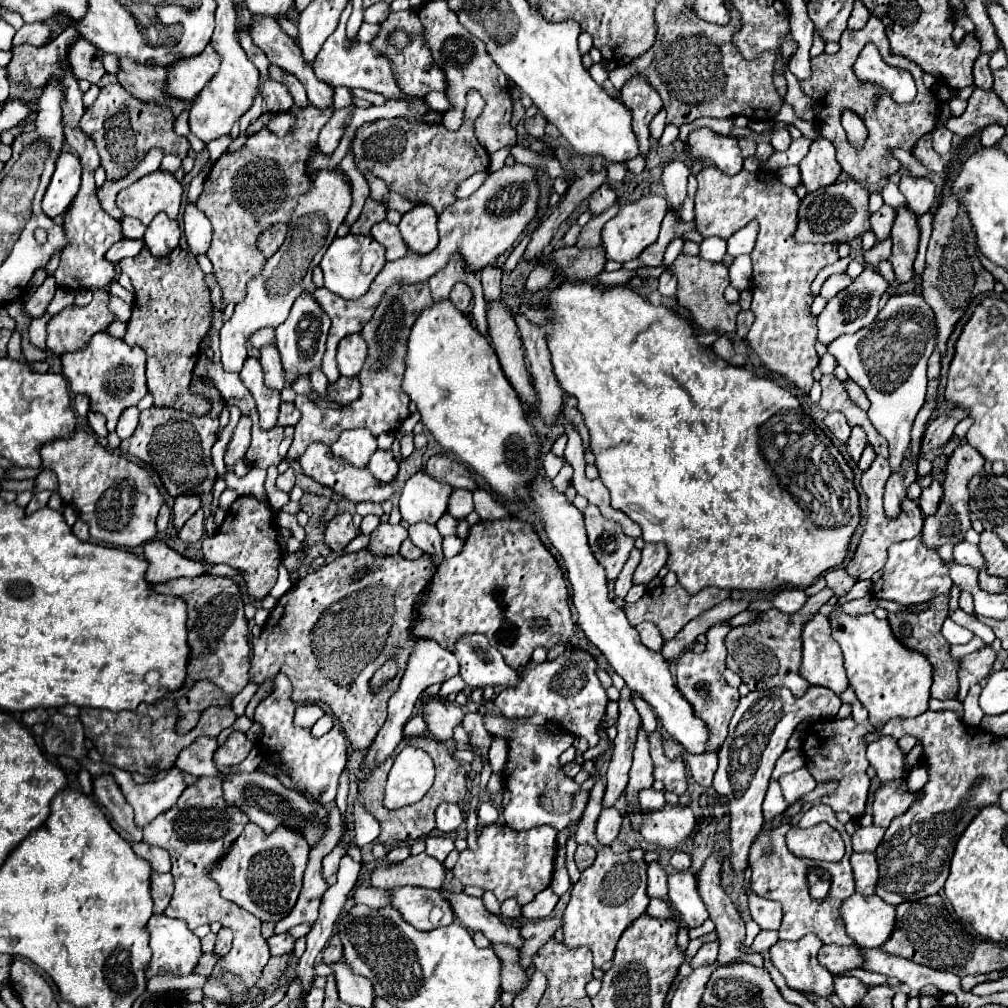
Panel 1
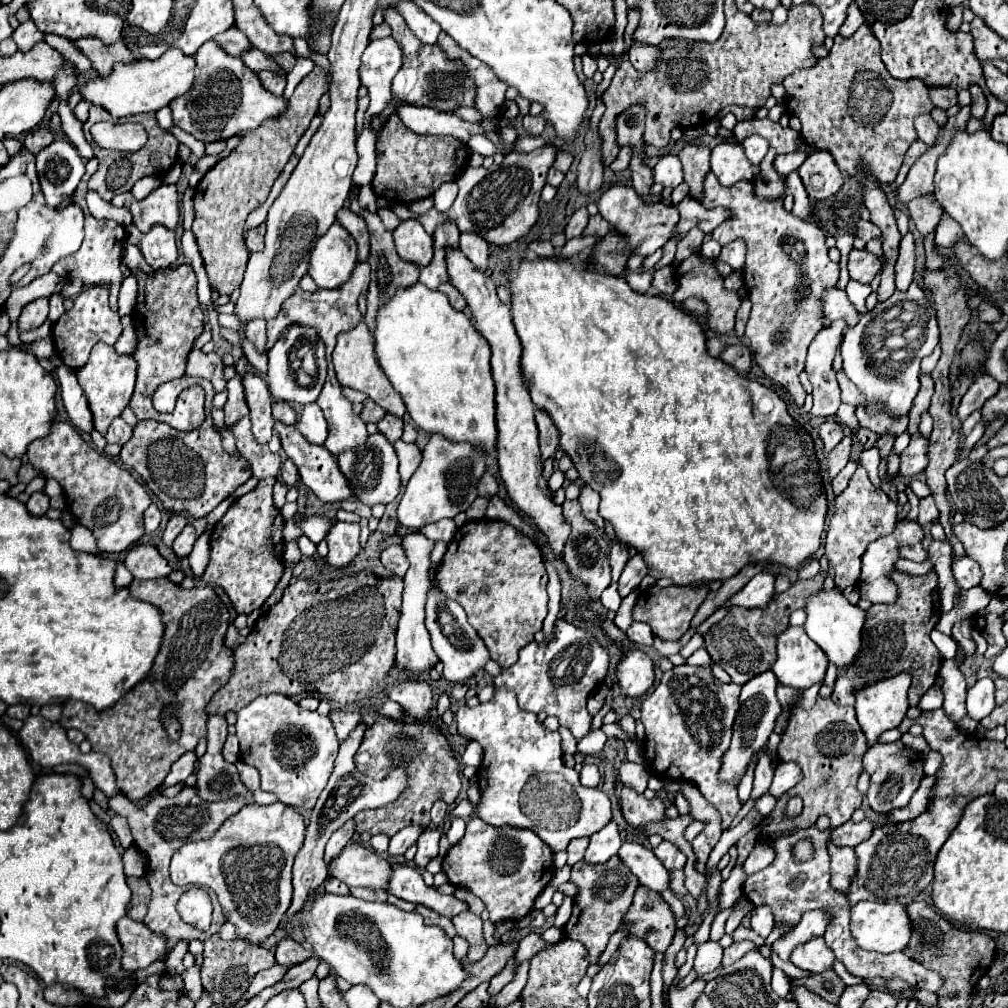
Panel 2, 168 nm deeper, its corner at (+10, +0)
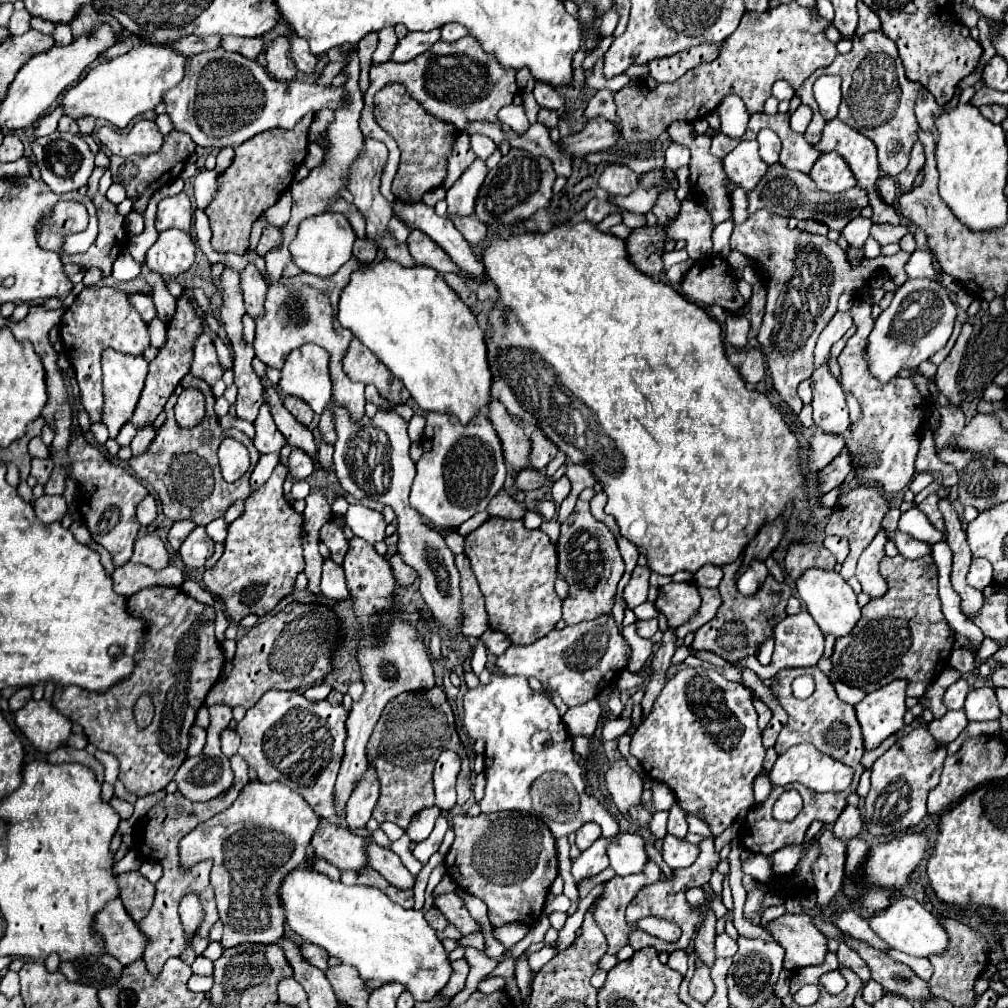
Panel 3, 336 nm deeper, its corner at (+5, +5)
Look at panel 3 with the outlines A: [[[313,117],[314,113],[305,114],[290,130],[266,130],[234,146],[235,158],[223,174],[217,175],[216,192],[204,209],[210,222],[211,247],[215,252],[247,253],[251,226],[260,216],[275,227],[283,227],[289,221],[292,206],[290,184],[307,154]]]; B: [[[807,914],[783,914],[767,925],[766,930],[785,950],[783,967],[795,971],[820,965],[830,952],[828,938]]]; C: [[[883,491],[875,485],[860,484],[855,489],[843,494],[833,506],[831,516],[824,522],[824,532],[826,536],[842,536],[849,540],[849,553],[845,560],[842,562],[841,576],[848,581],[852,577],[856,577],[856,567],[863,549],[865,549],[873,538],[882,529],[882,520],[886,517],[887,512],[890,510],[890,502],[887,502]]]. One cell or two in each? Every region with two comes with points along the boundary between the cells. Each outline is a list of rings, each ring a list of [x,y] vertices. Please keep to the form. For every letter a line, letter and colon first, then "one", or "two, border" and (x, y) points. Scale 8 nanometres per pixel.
A: two, border (289, 189), (286, 189), (262, 216)
B: one
C: one

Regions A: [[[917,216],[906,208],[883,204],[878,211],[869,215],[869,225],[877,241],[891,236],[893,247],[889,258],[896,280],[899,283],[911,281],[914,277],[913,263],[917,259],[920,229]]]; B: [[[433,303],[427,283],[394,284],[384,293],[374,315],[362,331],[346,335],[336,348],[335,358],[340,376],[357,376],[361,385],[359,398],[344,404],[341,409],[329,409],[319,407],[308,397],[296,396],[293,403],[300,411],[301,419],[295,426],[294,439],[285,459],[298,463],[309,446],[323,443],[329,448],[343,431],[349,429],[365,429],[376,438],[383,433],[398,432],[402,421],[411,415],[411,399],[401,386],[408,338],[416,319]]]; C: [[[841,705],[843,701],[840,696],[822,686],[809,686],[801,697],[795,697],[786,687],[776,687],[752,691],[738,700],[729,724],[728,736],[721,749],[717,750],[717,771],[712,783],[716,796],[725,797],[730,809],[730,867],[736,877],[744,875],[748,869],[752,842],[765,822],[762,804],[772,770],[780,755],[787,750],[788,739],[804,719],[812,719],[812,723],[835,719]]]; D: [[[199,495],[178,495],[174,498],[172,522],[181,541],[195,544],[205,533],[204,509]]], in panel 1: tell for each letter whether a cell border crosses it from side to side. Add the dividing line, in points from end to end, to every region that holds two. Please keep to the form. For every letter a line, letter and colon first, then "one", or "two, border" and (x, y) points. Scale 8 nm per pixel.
A: two, border (896, 207), (896, 213), (890, 229), (891, 235)
B: two, border (359, 333), (366, 345), (366, 355), (357, 375)
C: one
D: two, border (200, 507), (183, 523), (179, 532)

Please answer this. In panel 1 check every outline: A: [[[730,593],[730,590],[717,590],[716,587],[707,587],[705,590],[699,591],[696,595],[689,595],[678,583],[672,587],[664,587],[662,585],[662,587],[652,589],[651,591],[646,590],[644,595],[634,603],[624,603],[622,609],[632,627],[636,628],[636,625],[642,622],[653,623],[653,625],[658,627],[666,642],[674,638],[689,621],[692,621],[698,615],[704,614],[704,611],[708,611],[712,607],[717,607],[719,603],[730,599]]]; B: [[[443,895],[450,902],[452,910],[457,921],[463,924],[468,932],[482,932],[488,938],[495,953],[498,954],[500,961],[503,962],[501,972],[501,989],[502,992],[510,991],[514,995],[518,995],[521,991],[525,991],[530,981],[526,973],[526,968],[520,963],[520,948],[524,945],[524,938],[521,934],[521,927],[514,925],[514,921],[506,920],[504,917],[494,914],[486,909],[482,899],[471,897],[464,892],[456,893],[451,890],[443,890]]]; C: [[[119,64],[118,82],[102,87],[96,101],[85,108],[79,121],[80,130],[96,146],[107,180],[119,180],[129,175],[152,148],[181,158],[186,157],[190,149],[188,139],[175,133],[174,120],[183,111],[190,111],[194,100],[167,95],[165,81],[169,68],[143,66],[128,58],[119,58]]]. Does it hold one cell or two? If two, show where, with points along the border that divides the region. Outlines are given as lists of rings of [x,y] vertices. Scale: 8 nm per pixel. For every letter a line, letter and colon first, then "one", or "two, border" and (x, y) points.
A: one
B: two, border (493, 945), (497, 943), (511, 945), (518, 950)
C: two, border (118, 82), (141, 100), (156, 102), (165, 106), (173, 114), (174, 118)

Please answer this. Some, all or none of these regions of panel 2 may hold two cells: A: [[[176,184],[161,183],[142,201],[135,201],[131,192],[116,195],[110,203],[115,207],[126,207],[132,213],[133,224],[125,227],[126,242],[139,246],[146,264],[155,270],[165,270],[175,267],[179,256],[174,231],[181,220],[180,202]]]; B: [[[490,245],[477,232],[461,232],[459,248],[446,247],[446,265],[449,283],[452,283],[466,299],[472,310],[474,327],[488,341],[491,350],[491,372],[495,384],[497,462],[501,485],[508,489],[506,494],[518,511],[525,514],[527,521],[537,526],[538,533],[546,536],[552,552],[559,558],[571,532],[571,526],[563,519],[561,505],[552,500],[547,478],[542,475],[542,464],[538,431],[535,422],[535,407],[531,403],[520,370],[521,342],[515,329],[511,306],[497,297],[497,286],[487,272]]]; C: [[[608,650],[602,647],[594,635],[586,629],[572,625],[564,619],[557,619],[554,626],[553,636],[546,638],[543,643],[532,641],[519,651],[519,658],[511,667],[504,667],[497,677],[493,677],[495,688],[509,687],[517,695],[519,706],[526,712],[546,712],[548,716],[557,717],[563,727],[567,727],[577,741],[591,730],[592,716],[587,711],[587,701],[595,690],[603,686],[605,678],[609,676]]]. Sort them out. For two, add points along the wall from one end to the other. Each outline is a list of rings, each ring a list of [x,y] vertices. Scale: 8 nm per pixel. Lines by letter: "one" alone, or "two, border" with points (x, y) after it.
A: two, border (132, 224), (142, 232), (149, 231), (155, 225), (164, 226), (173, 232)
B: two, border (459, 248), (471, 262), (480, 270), (486, 272)
C: one

